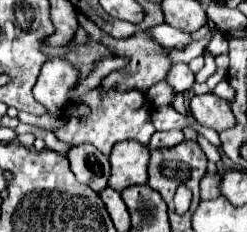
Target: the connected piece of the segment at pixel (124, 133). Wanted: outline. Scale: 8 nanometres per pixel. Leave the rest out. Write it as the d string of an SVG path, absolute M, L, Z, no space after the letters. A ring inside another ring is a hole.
M75 84L73 88L69 88L67 106L65 106L65 110L63 110L63 116L65 116L67 122L65 122L61 128L53 130L53 134L55 134L61 142L67 142L67 144L73 144L73 146L87 142L87 144L93 144L93 146L95 146L99 152L103 152L105 156L111 152L113 144L123 142L123 140L137 140L137 142L141 142L143 146L149 144L149 138L151 138L151 134L155 132L153 122L151 122L151 110L153 110L153 108L151 108L149 100L145 100L145 94L143 94L141 90L131 90L131 92L107 90L107 92L105 92L101 86L97 86L97 88L89 90L87 94L79 96L79 94L75 94L75 88L77 88L77 84Z

